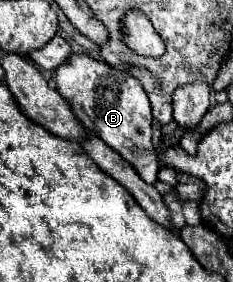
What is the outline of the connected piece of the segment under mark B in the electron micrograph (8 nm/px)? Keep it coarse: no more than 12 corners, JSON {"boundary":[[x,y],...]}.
{"boundary":[[72,53],[56,89],[80,123],[156,183],[138,79]]}

